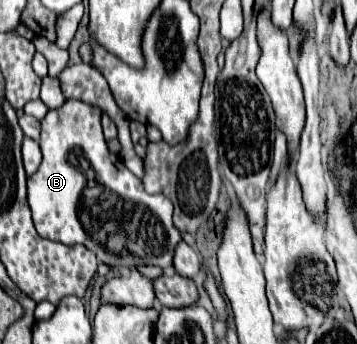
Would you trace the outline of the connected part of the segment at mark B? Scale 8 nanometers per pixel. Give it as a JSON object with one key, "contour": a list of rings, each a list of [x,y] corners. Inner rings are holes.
{"contour":[[[75,98],[65,100],[61,108],[49,110],[41,120],[39,146],[43,154],[41,166],[27,178],[29,206],[39,236],[67,246],[83,244],[93,250],[101,262],[117,270],[127,270],[139,264],[159,266],[167,272],[173,268],[173,250],[181,242],[181,234],[171,222],[173,206],[163,194],[147,194],[141,180],[121,164],[117,154],[107,150],[101,132],[101,108]]]}

